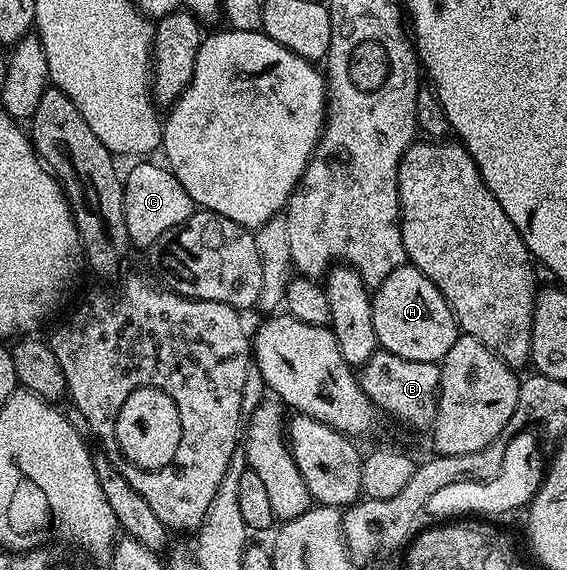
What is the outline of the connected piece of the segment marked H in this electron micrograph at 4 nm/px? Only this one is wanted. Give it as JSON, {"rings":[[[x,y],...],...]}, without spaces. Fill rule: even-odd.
{"rings":[[[413,265],[392,269],[392,273],[373,288],[370,304],[379,348],[408,361],[438,363],[460,334],[452,309],[440,289]]]}

